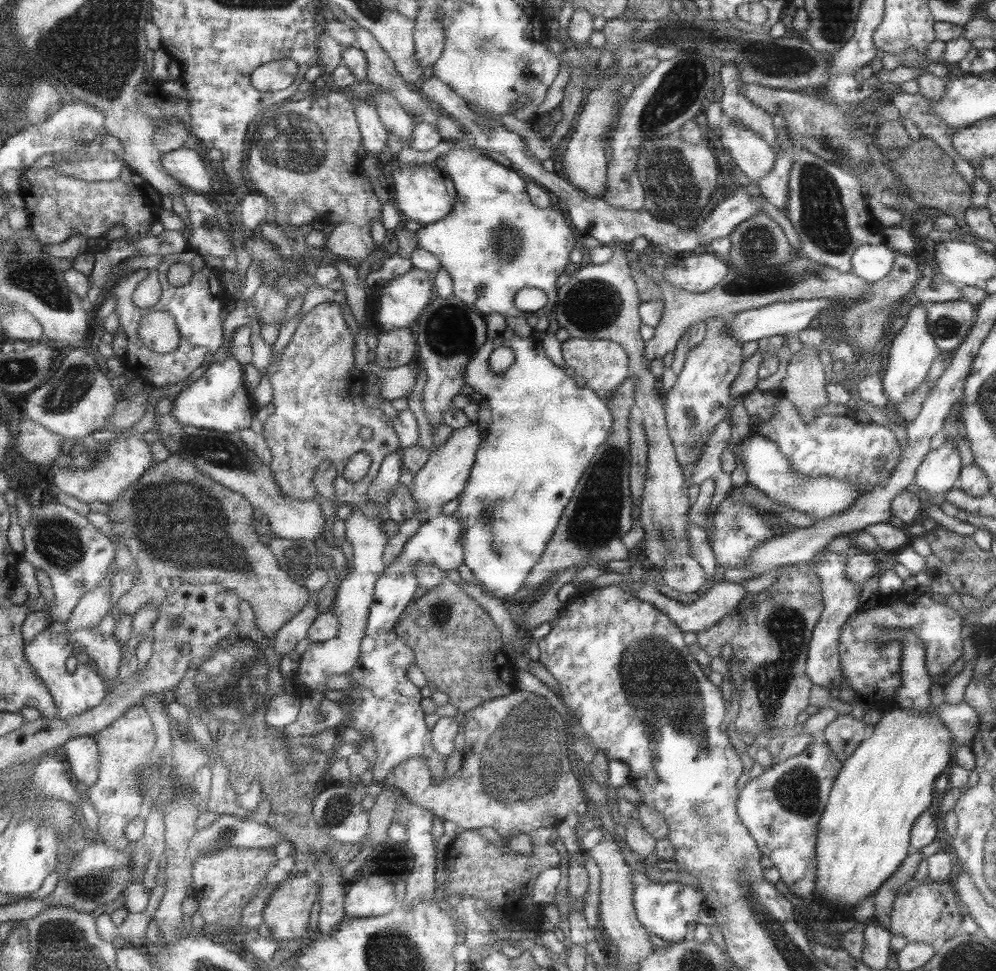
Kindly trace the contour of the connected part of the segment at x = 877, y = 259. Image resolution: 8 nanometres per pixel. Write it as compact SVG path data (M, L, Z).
M863 244L857 246L851 255L851 269L849 272L863 282L875 283L891 271L894 261L893 252L884 244Z

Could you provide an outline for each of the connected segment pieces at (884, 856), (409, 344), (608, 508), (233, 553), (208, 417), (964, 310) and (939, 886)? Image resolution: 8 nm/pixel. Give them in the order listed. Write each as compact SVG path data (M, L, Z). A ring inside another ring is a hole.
M893 708L881 714L879 722L873 724L873 732L869 738L859 742L859 747L851 753L849 758L845 759L836 774L835 780L831 785L826 805L821 811L819 821L817 822L817 840L815 842L815 886L812 894L817 900L827 902L827 904L837 904L837 906L849 906L853 908L857 901L871 896L885 882L902 863L902 860L908 855L909 831L913 827L913 823L918 816L925 810L930 810L931 800L934 800L933 782L935 778L944 773L951 767L951 736L945 726L939 723L939 719L935 718L933 713L919 713L913 709Z
M411 329L381 332L378 343L379 348L374 352L377 352L379 364L383 364L383 368L411 366L415 362L413 356L418 343Z
M626 378L605 402L612 414L611 434L593 453L574 486L572 496L561 511L545 550L537 564L527 573L524 586L527 590L537 590L547 578L558 575L568 566L597 567L609 560L626 557L627 549L621 543L621 537L632 526L633 506L629 498L628 481L628 414L634 404L633 391L632 380Z
M171 454L162 463L154 464L137 482L128 486L129 490L126 490L119 496L115 498L115 502L110 504L110 513L109 513L109 522L112 525L112 532L128 547L130 554L133 556L140 574L136 580L135 586L129 590L129 594L125 594L119 600L116 606L118 607L119 614L135 614L139 612L144 606L149 606L154 604L154 606L159 606L161 602L157 598L153 598L153 582L159 582L159 578L163 576L169 578L175 578L178 576L182 578L183 582L191 583L196 585L205 585L205 584L216 584L216 586L221 586L220 588L227 588L236 594L242 603L249 604L253 607L256 617L258 618L259 628L263 630L265 634L268 634L268 638L273 640L276 637L276 634L279 632L279 629L282 629L296 614L302 612L303 608L308 605L311 594L310 590L303 586L302 584L297 583L297 581L282 568L280 562L274 550L269 546L268 543L263 543L259 534L257 534L258 527L255 527L256 520L255 508L251 505L251 502L243 495L235 493L233 490L229 490L226 486L215 482L208 474L205 474L202 470L199 470L199 467L194 462L189 462L187 459L180 456L180 454ZM205 574L215 574L215 582L207 582Z
M231 356L221 363L209 366L199 379L175 396L171 413L177 420L189 426L226 433L239 433L251 428L256 410L251 392L245 385L245 372L241 364Z
M963 298L949 302L921 303L927 311L927 330L939 351L957 348L973 324L975 306Z
M911 878L898 888L886 928L891 935L903 936L906 943L922 942L932 947L934 942L937 944L959 933L962 913L963 910L949 881L923 880L920 884Z

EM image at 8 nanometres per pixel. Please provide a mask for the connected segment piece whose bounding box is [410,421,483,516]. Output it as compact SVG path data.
M479 421L465 427L457 427L446 443L437 447L431 453L427 464L413 476L410 492L415 500L416 508L427 510L428 514L432 516L440 513L441 508L447 502L460 498L464 494L467 488L466 480L475 464L482 434L483 425Z

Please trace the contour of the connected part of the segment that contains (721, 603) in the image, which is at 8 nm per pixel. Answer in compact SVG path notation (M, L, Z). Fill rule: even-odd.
M647 566L644 568L644 580L637 587L637 598L643 602L652 604L657 610L660 610L667 618L674 622L679 630L682 632L699 632L705 630L708 626L713 626L715 622L723 618L727 613L730 613L744 597L745 590L743 589L743 582L732 583L728 581L713 582L713 584L703 593L697 600L692 601L689 604L683 604L675 599L665 597L665 595L659 593L655 587L655 583L660 579L660 576L653 568Z

